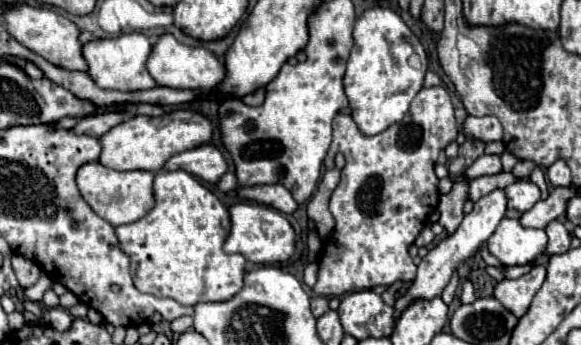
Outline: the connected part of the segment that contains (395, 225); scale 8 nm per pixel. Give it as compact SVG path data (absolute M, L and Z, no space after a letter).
M443 87L421 89L413 99L407 115L385 129L379 135L363 135L351 115L339 113L333 119L333 141L325 157L325 165L333 167L333 157L337 153L345 155L345 167L341 171L341 183L331 195L329 211L335 219L333 233L325 239L319 255L319 273L313 291L325 297L341 297L343 293L353 293L361 289L373 289L379 285L393 285L395 281L413 281L417 267L409 257L409 247L413 245L419 231L425 227L427 217L435 211L439 203L439 179L435 175L437 153L445 149L447 143L457 137L457 123L453 115L451 97Z

